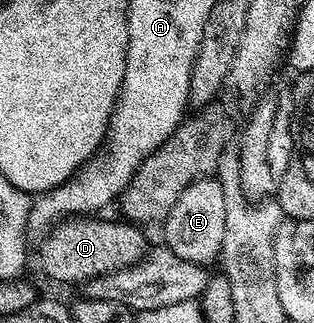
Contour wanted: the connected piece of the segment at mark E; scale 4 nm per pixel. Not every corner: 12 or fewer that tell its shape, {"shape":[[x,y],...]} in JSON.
{"shape":[[197,180],[166,215],[165,247],[184,262],[217,261],[224,190]]}

